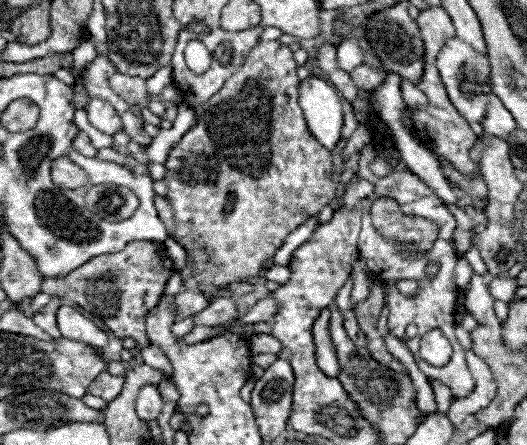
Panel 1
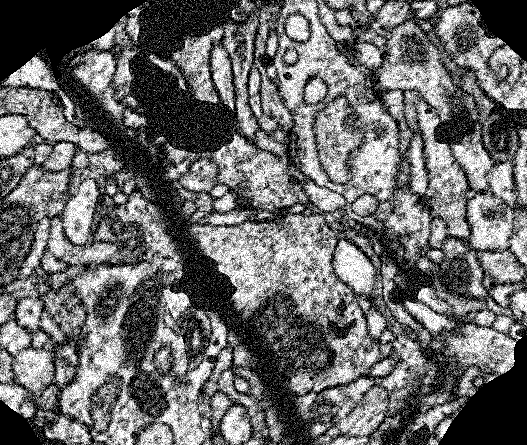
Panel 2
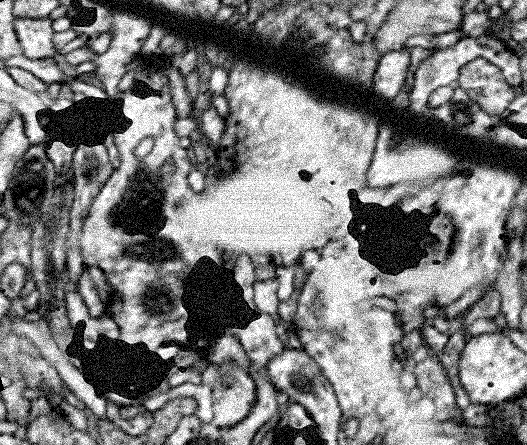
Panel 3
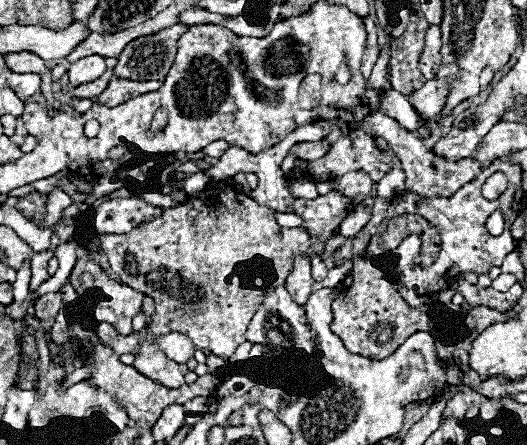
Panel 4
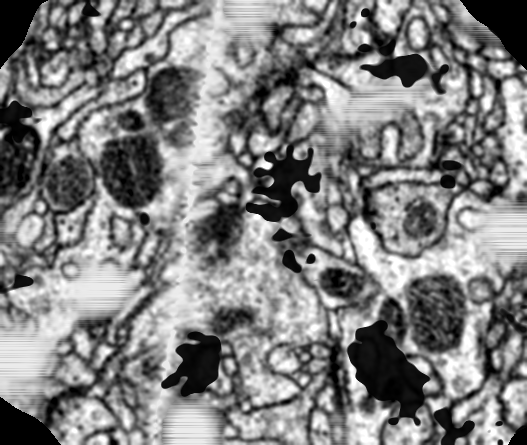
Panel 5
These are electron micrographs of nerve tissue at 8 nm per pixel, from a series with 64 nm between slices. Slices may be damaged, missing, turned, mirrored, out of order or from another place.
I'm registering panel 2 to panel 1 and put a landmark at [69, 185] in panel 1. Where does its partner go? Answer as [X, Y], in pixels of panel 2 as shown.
[163, 345]

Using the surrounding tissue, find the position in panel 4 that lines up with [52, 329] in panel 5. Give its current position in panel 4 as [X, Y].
[40, 161]

